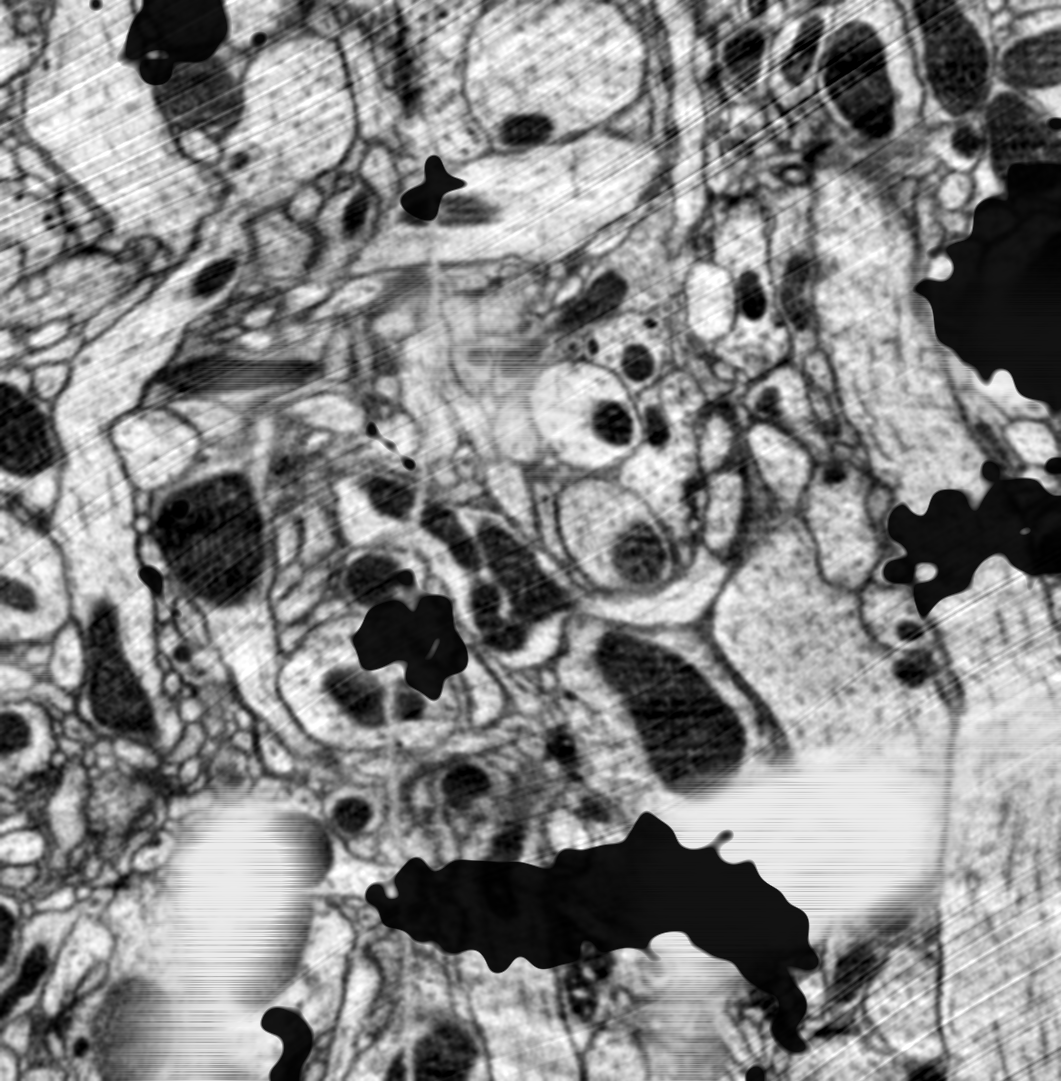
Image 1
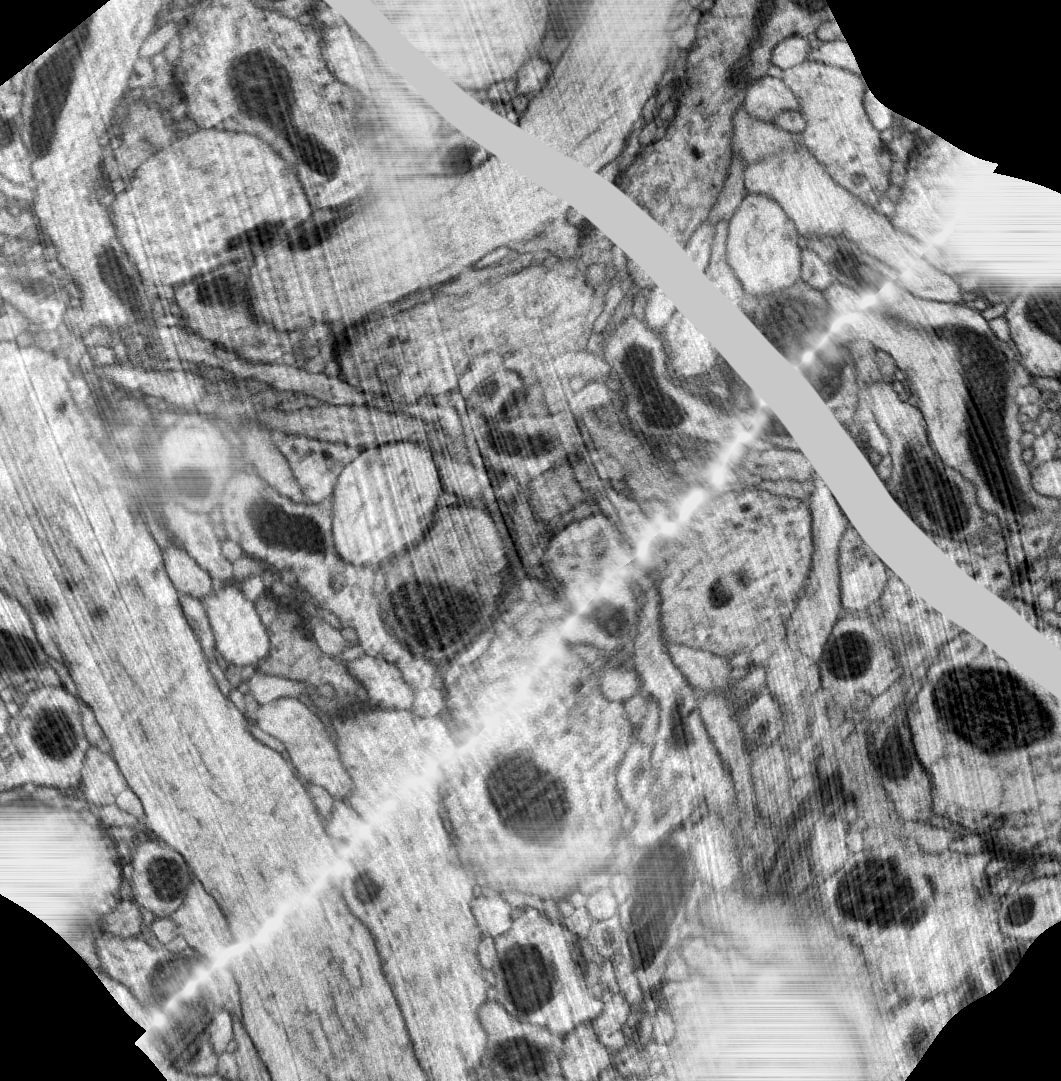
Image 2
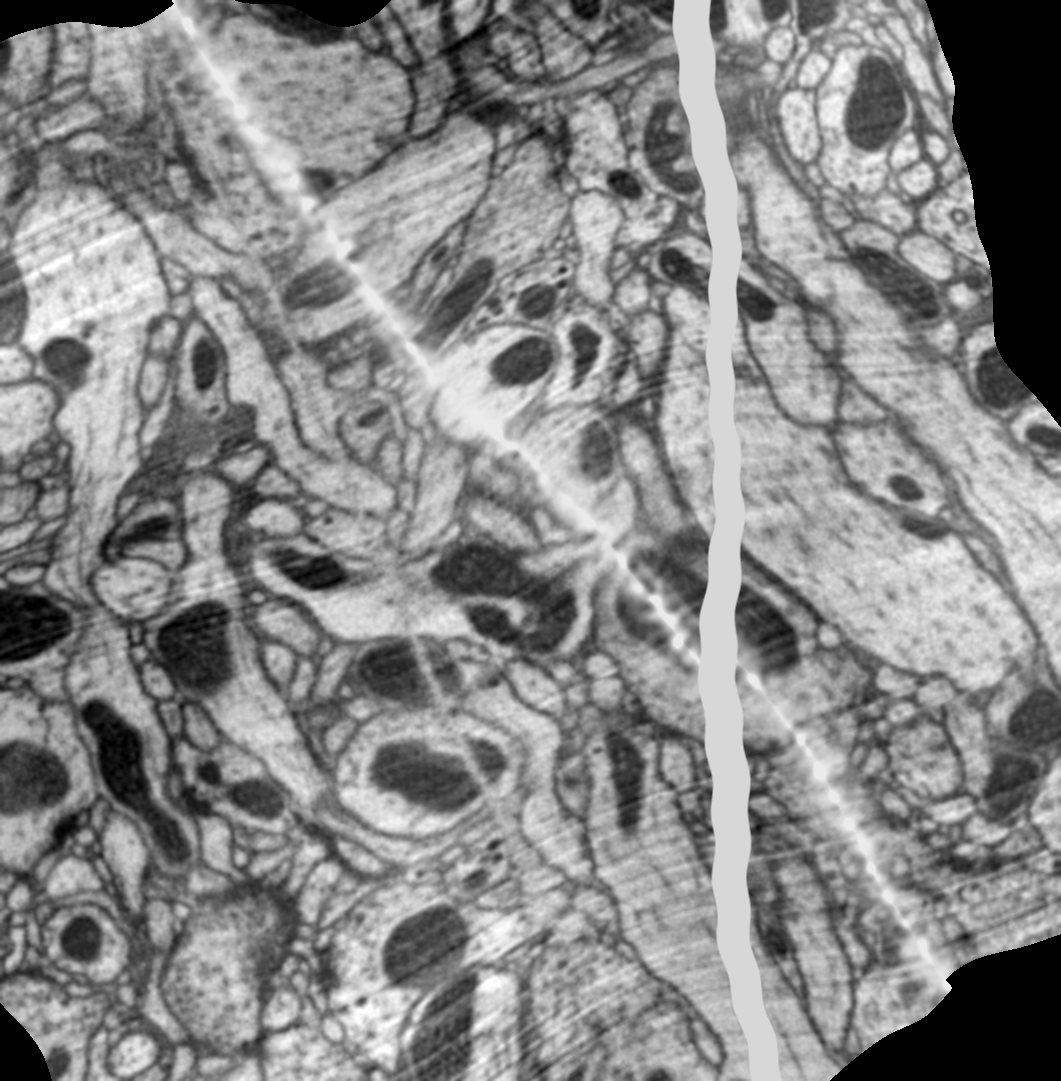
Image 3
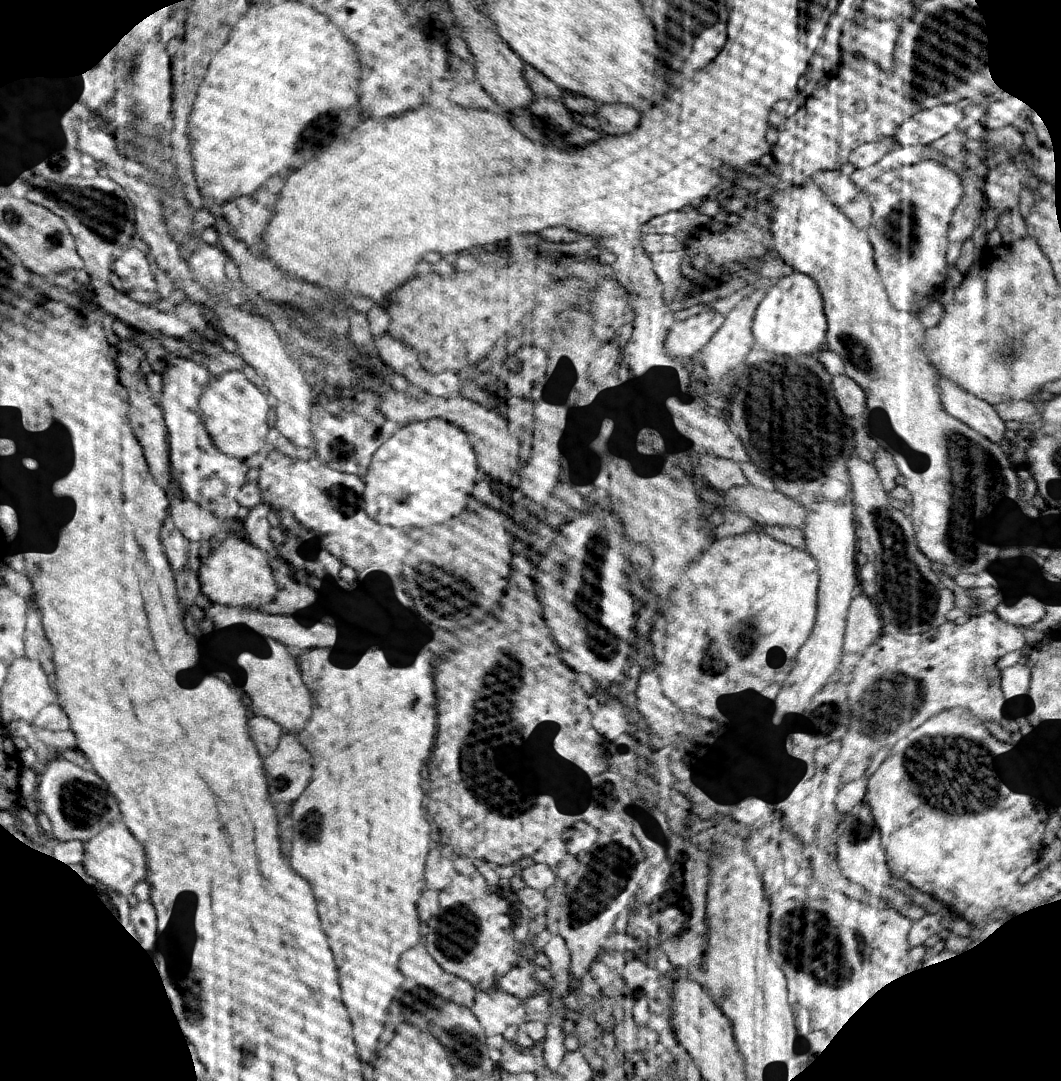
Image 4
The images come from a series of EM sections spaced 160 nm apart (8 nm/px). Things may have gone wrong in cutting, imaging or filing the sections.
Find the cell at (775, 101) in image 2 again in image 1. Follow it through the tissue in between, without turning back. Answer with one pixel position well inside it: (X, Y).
(105, 318)

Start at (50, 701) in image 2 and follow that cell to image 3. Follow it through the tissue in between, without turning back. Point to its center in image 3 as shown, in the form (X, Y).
(893, 212)

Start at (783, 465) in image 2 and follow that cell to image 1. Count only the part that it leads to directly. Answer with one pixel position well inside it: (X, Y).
(306, 595)

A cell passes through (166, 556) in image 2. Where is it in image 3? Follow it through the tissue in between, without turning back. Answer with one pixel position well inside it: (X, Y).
(799, 370)

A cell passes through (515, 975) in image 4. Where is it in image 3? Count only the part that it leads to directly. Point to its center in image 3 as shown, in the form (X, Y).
(957, 810)

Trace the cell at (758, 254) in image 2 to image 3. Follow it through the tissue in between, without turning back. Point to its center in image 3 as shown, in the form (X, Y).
(134, 588)

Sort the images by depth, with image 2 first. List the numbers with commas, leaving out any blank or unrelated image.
2, 4, 1, 3

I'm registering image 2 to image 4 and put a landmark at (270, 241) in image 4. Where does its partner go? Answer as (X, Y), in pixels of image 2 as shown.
(221, 306)

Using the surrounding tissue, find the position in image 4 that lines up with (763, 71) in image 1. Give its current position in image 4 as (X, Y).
(84, 235)

